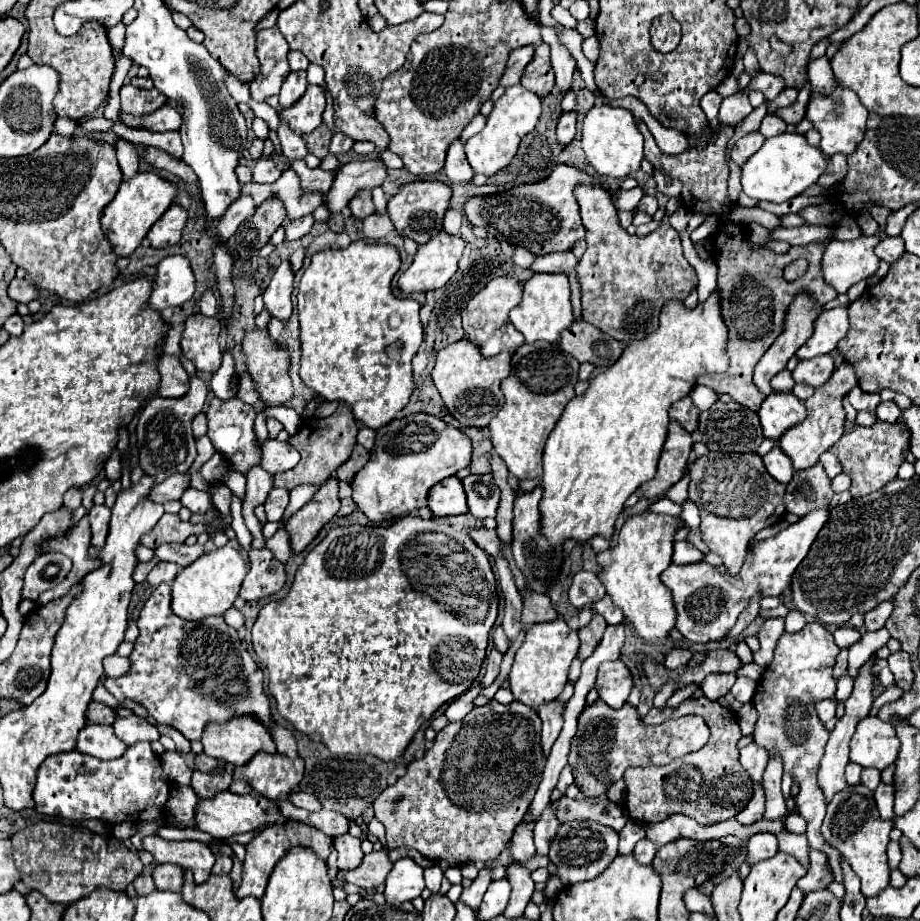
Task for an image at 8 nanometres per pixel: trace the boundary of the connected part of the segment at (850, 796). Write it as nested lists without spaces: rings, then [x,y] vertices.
[[[861,783],[845,787],[845,791],[839,791],[827,803],[827,815],[821,825],[821,835],[831,847],[839,849],[841,855],[847,859],[855,875],[861,879],[861,893],[865,897],[879,895],[881,891],[885,891],[885,887],[889,887],[889,867],[885,847],[889,843],[891,829],[893,821],[879,817],[873,791],[869,791]]]

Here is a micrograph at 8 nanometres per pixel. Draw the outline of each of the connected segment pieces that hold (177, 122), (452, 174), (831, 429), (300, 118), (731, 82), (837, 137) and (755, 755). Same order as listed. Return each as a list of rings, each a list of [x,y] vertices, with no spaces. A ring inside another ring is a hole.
[[[165,103],[155,113],[147,115],[143,119],[137,119],[137,117],[131,117],[131,115],[121,115],[121,121],[125,125],[129,125],[129,127],[163,133],[163,131],[174,131],[173,127],[179,128],[182,124],[182,117],[174,107],[169,105],[169,103]]]
[[[455,139],[449,145],[447,151],[447,159],[445,159],[445,173],[449,177],[451,183],[467,183],[473,179],[473,169],[465,159],[465,151],[463,151],[463,143],[459,139]]]
[[[841,363],[833,375],[829,377],[829,381],[825,385],[821,385],[819,389],[815,389],[815,393],[805,401],[807,407],[807,419],[795,427],[791,427],[789,431],[785,431],[785,435],[781,435],[779,439],[779,447],[781,451],[793,461],[795,469],[807,469],[813,467],[819,459],[819,455],[823,451],[827,451],[841,435],[843,435],[843,421],[845,421],[845,411],[843,411],[843,397],[857,385],[857,377],[853,375],[853,367],[849,367],[849,363]]]
[[[309,85],[305,95],[293,103],[293,107],[283,107],[277,111],[279,119],[289,123],[297,133],[311,133],[321,125],[321,115],[325,111],[325,89],[319,85]]]
[[[729,75],[719,87],[717,87],[717,91],[721,93],[721,97],[729,97],[729,95],[733,95],[733,93],[737,93],[739,89],[737,89],[737,77],[733,77],[733,75]]]
[[[835,81],[835,87],[831,93],[827,93],[827,95],[811,93],[811,99],[809,99],[807,111],[805,111],[805,119],[809,119],[813,123],[813,127],[819,131],[819,135],[821,135],[819,147],[825,155],[835,155],[835,153],[849,155],[855,151],[855,147],[863,139],[867,111],[859,103],[859,97],[855,95],[855,91],[851,91],[849,87],[843,87],[839,81]]]
[[[751,743],[741,749],[739,759],[741,759],[741,765],[745,767],[745,771],[749,771],[753,783],[759,785],[761,775],[765,771],[765,763],[769,763],[769,753],[763,747],[757,747],[757,743]]]

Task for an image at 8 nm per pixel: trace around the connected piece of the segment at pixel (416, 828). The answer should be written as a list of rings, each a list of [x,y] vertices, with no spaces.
[[[491,699],[487,705],[483,707],[475,707],[471,713],[467,713],[461,721],[457,723],[449,723],[447,727],[443,727],[435,741],[433,741],[433,747],[425,751],[423,759],[421,761],[411,761],[407,765],[407,773],[397,779],[395,785],[387,787],[377,799],[375,799],[375,819],[383,823],[385,827],[385,837],[387,837],[387,849],[397,849],[397,847],[413,847],[417,849],[421,855],[425,855],[427,859],[431,861],[437,861],[437,859],[447,859],[451,861],[453,867],[459,867],[467,861],[489,861],[489,859],[495,859],[501,849],[505,847],[505,843],[509,841],[509,837],[513,837],[513,831],[515,827],[521,823],[523,815],[527,813],[533,797],[535,797],[535,791],[537,791],[537,783],[541,783],[541,771],[545,769],[545,753],[541,751],[541,719],[537,715],[535,709],[531,707],[525,707],[523,703],[509,703],[509,705],[503,705],[495,699]]]

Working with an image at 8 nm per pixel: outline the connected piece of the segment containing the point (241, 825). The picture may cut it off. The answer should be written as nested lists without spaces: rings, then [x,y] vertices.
[[[221,791],[213,799],[199,799],[199,803],[195,805],[195,829],[205,831],[213,837],[221,837],[221,839],[233,837],[237,833],[253,831],[267,823],[273,825],[279,819],[281,819],[281,815],[279,815],[277,803],[273,803],[261,795],[255,795],[255,793],[235,795],[231,791]]]

